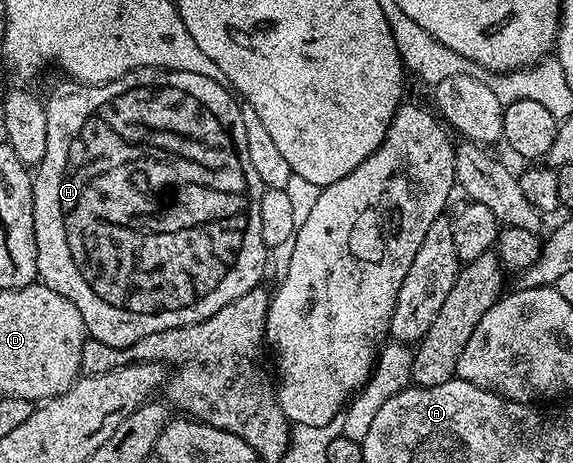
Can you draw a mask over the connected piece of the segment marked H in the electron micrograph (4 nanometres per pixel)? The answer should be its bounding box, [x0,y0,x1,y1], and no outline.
[33,67,268,347]

